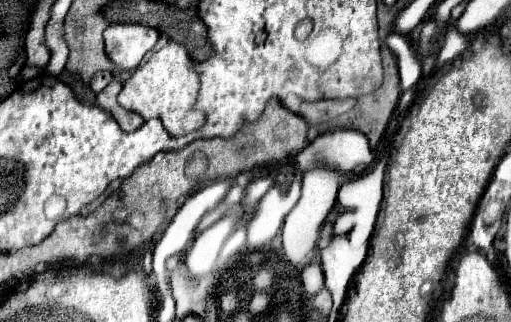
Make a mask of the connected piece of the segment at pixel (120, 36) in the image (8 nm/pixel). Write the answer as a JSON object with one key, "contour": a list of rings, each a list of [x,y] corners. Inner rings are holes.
{"contour":[[[111,24],[105,30],[105,50],[119,72],[133,72],[157,40],[159,32],[143,24]]]}

